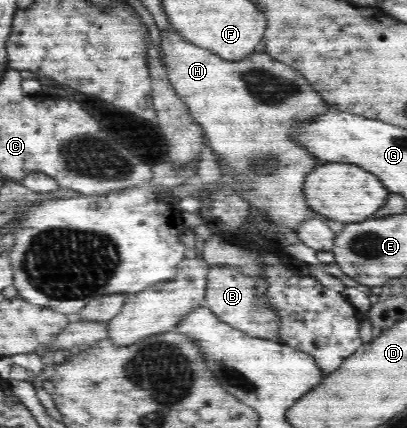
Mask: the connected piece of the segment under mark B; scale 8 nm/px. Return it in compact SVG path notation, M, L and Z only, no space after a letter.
M210 265L208 268L208 271L206 272L206 287L205 287L205 306L207 306L209 309L212 310L213 314L217 316L217 319L221 320L222 322L225 322L229 324L229 326L237 329L241 329L243 333L249 334L251 337L261 337L264 339L273 339L273 341L281 342L281 338L277 338L277 330L279 328L279 322L277 322L277 314L271 313L271 310L266 310L264 308L264 302L260 300L259 292L255 290L257 288L256 282L253 282L253 278L251 278L249 275L239 272L240 268L236 266L227 266L227 265Z

